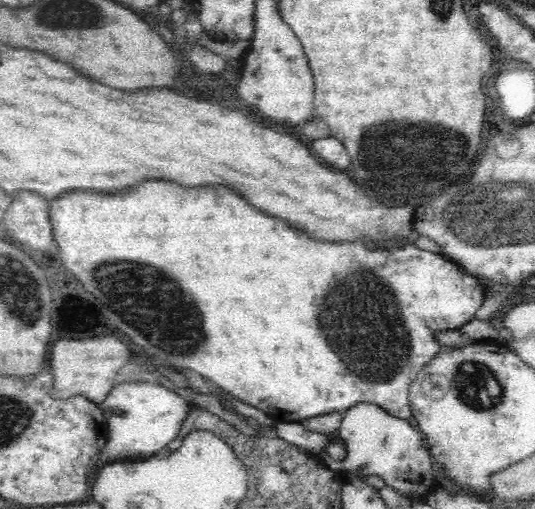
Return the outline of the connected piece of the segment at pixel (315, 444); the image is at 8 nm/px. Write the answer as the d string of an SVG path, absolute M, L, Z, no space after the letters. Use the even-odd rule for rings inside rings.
M277 421L273 426L276 436L296 445L302 451L316 456L324 456L324 450L328 444L328 434L308 430L302 423L284 423Z

